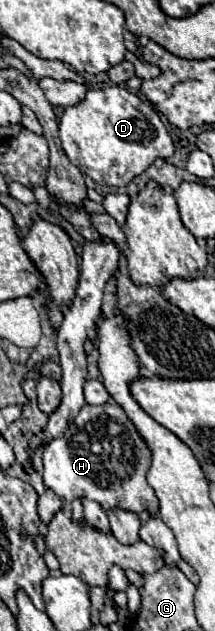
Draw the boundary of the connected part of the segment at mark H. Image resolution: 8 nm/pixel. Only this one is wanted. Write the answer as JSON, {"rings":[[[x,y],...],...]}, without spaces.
{"rings":[[[86,404],[66,434],[54,438],[44,448],[44,484],[54,490],[64,504],[70,504],[72,498],[92,498],[100,502],[104,510],[120,506],[136,514],[142,510],[156,512],[156,494],[146,482],[148,466],[148,446],[144,446],[144,440],[116,404]]]}

